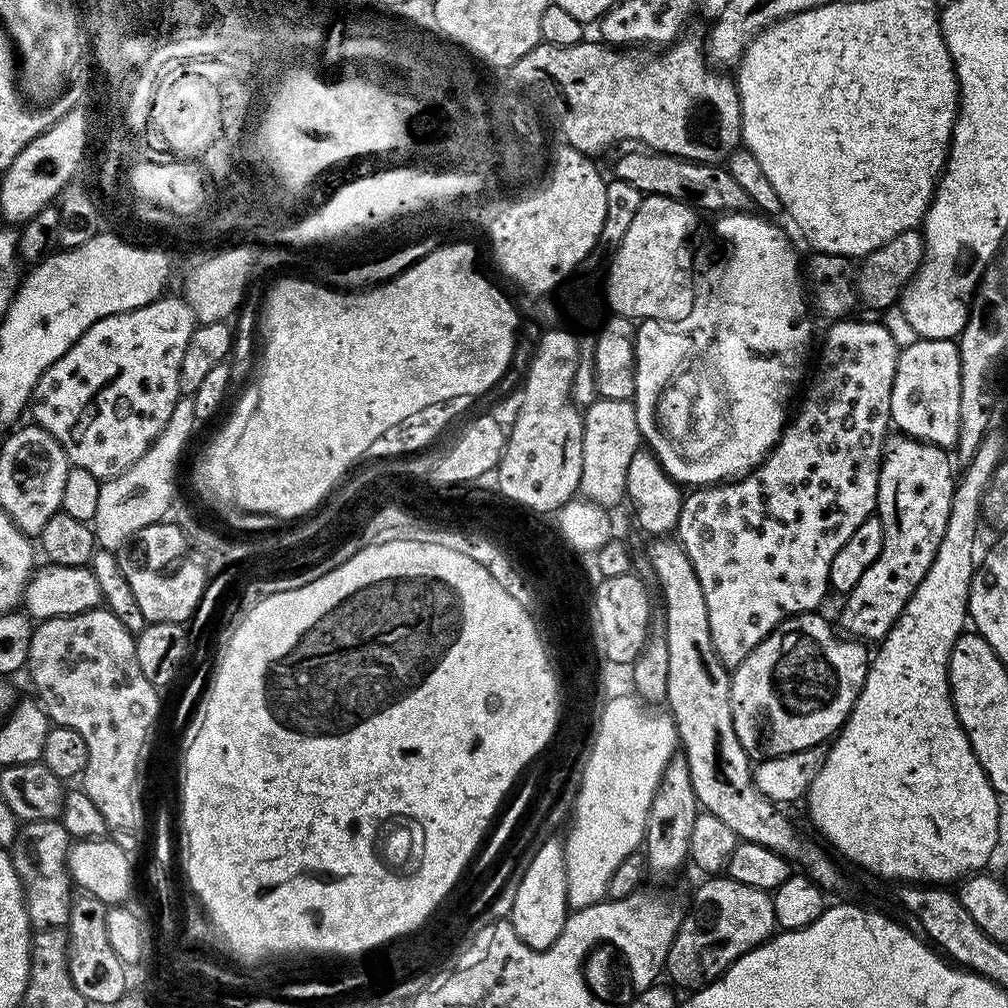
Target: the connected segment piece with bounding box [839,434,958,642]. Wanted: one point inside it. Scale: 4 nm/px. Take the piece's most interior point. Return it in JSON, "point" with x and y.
{"point":[915,489]}

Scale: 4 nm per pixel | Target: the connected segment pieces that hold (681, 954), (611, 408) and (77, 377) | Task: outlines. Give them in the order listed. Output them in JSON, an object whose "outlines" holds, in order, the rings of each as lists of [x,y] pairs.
{"outlines":[[[[724,874],[705,880],[708,880],[705,884],[697,886],[696,893],[692,896],[692,905],[686,908],[683,913],[680,928],[676,931],[676,937],[668,951],[666,976],[669,976],[667,979],[677,989],[695,990],[704,988],[713,980],[718,979],[719,976],[723,976],[724,971],[735,960],[742,958],[747,952],[754,950],[760,944],[771,940],[778,928],[774,918],[774,902],[769,893],[758,890],[754,886],[742,886],[742,882],[734,882]]],[[[599,397],[583,411],[583,458],[579,493],[593,504],[610,510],[625,499],[625,486],[630,460],[639,451],[640,431],[637,429],[633,401]]],[[[165,295],[163,298],[150,302],[141,308],[119,312],[94,322],[94,326],[87,328],[82,334],[82,338],[78,338],[78,342],[74,342],[74,346],[70,346],[70,350],[66,350],[66,354],[62,354],[62,358],[58,358],[58,362],[54,362],[44,371],[42,378],[38,378],[36,388],[32,392],[30,413],[32,412],[33,418],[36,419],[33,420],[35,427],[46,430],[46,434],[50,434],[57,440],[68,456],[69,465],[82,470],[90,470],[90,474],[94,474],[102,482],[114,479],[122,474],[128,468],[133,467],[146,454],[149,446],[158,438],[167,422],[169,422],[171,414],[174,413],[175,403],[181,398],[180,371],[182,370],[182,358],[186,355],[186,346],[190,343],[190,334],[194,334],[198,321],[195,310],[183,295],[167,296]]]]}

